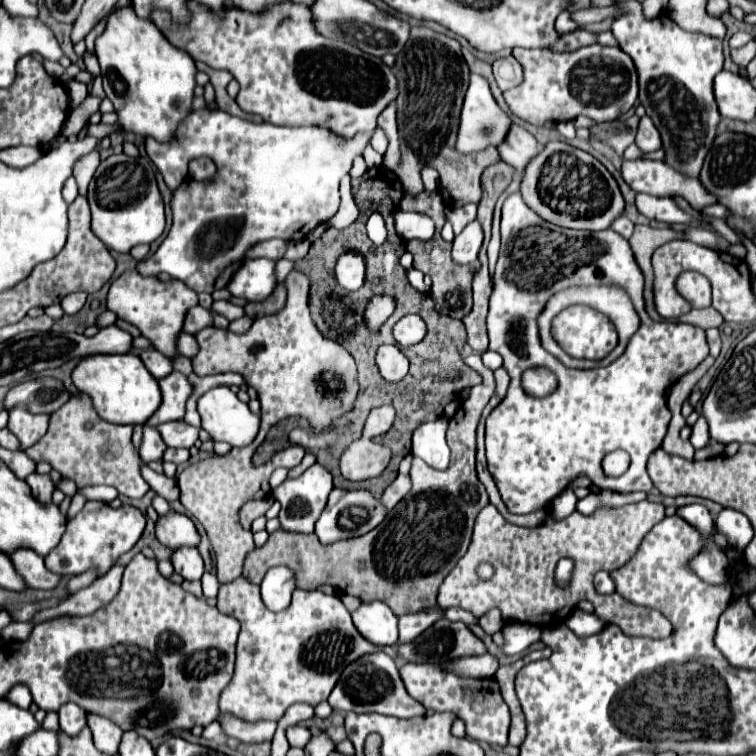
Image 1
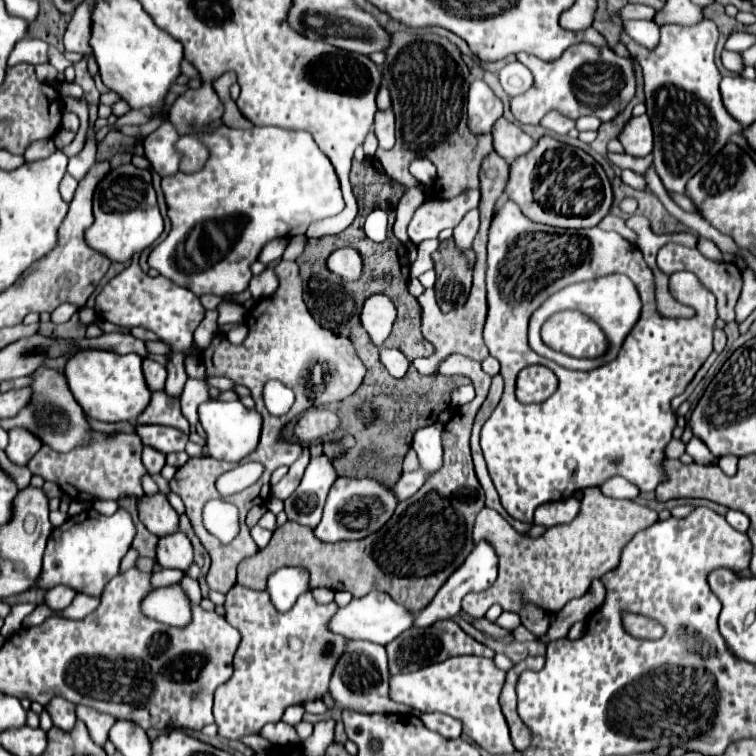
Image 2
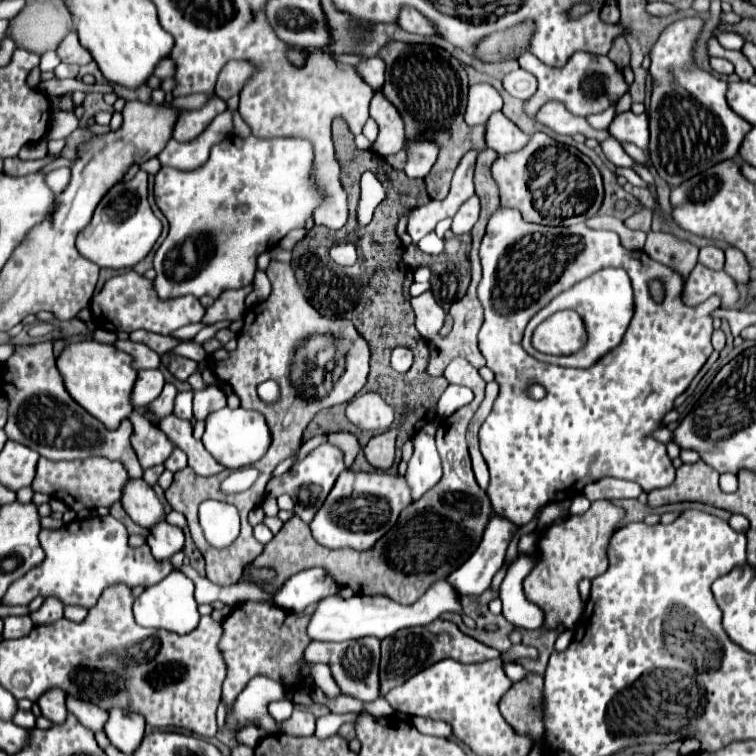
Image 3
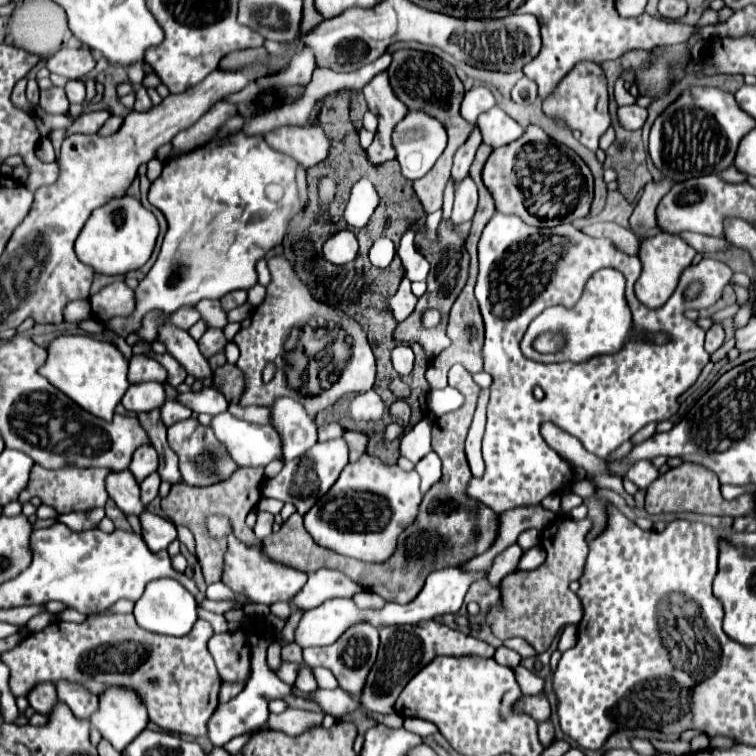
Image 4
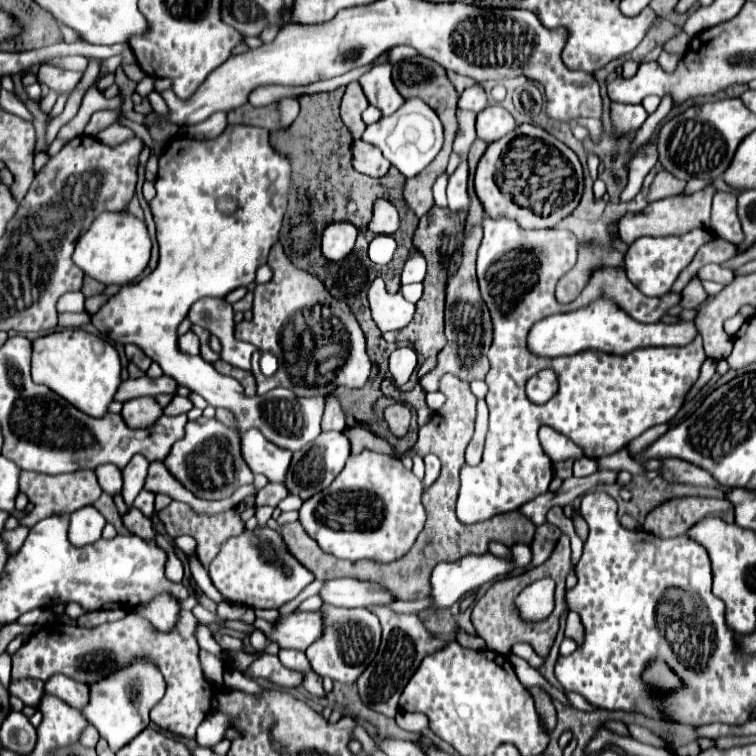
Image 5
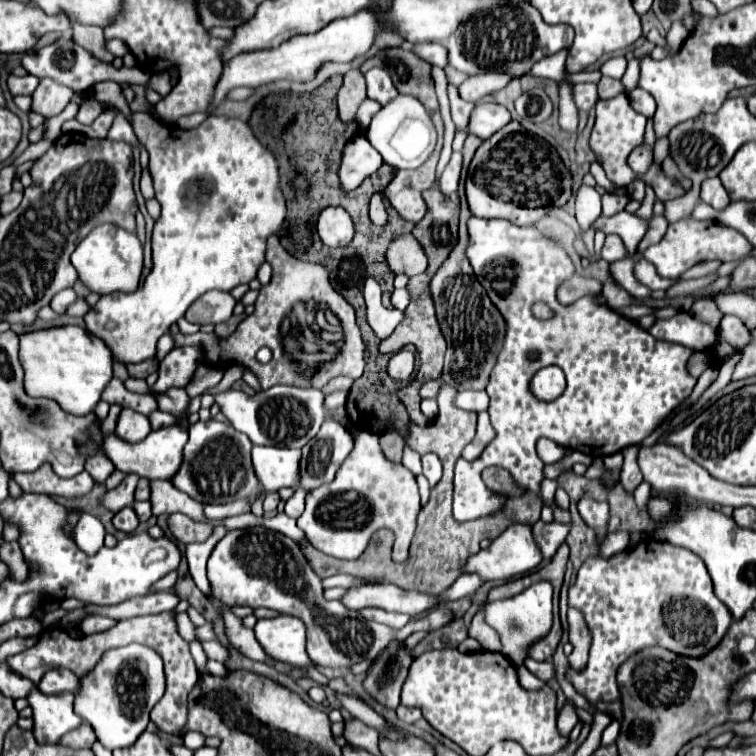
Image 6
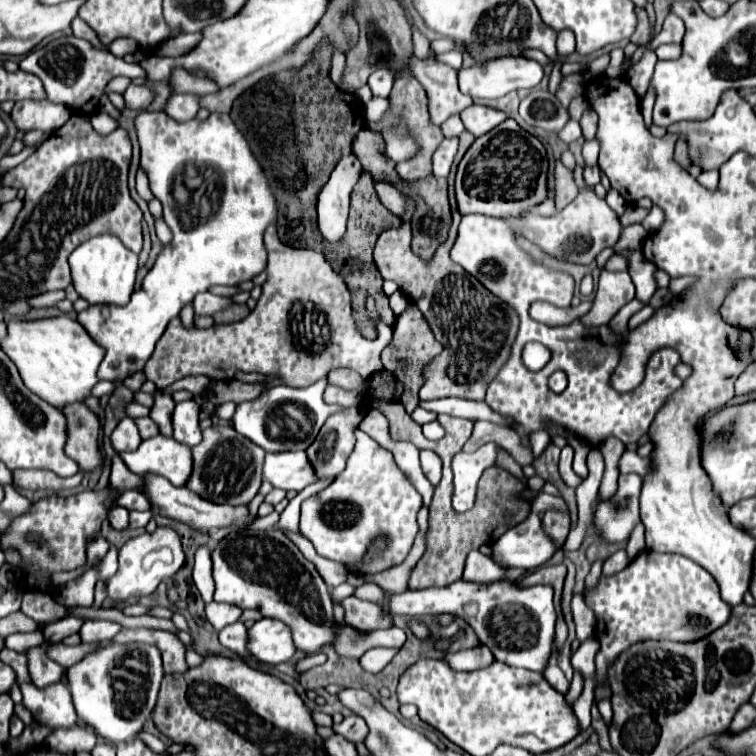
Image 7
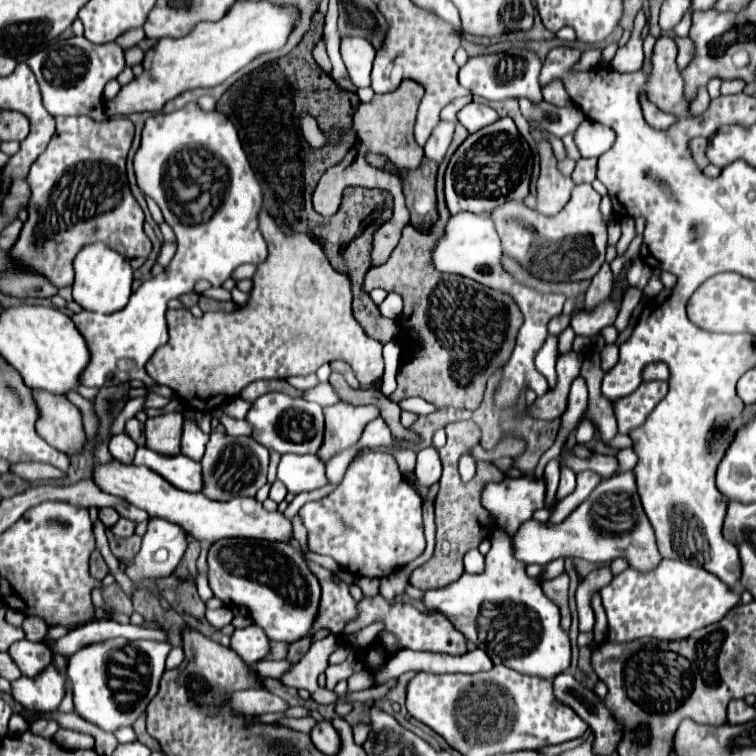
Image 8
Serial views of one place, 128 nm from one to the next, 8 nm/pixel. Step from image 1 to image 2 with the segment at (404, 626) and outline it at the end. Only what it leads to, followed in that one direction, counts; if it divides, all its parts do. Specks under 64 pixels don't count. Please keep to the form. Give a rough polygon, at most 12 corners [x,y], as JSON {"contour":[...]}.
{"contour":[[484,540],[416,614],[414,626],[432,626],[460,612],[470,592],[498,576],[498,556]]}

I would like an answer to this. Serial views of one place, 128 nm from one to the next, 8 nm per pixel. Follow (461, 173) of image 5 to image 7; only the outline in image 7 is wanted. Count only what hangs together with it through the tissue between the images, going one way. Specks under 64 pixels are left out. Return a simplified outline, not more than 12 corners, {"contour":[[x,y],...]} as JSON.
{"contour":[[444,138],[434,152],[434,176],[446,178],[458,138]]}

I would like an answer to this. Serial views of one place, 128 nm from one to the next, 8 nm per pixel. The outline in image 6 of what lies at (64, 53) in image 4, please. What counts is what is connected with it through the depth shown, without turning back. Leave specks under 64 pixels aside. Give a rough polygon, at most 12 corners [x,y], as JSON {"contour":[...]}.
{"contour":[[40,80],[32,112],[46,120],[58,116],[72,90]]}

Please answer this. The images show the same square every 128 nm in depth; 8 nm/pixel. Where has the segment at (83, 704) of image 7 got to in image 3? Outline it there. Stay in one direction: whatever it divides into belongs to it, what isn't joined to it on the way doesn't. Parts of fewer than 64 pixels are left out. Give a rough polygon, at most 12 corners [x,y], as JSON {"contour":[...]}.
{"contour":[[108,710],[104,732],[124,754],[144,738],[144,716]]}

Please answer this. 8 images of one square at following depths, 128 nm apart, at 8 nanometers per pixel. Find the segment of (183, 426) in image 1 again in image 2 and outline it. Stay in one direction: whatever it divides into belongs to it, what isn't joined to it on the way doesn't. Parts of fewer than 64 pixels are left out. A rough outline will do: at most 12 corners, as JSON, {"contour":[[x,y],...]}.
{"contour":[[136,424],[144,446],[182,452],[188,436],[170,426]]}

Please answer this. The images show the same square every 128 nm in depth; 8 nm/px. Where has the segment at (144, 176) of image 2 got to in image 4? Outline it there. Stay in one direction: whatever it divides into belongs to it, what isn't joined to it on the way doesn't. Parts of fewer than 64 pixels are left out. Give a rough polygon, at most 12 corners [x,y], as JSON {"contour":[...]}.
{"contour":[[136,198],[96,208],[76,256],[122,276],[152,256],[158,222]]}

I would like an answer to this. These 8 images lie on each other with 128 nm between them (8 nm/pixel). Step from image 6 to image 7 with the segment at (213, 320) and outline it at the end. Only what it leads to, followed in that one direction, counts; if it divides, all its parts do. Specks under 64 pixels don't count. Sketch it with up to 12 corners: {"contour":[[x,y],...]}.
{"contour":[[210,292],[194,298],[196,314],[214,314],[232,300]]}

